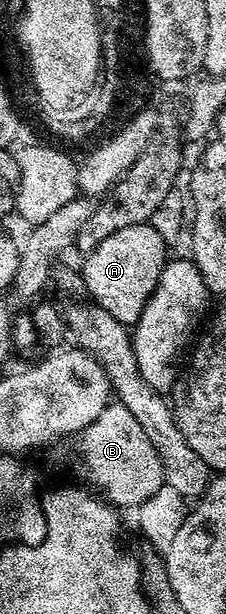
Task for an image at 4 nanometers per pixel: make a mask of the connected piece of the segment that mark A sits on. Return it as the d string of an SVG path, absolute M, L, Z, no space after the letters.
M149 222L134 224L130 226L129 230L122 228L119 232L112 233L97 248L84 255L85 267L81 266L79 271L86 282L88 297L93 297L90 299L95 300L96 305L111 312L111 316L115 316L117 322L122 322L124 326L130 328L136 326L147 300L159 284L159 276L167 261L165 251L167 254L167 245L163 237L159 236L159 233Z

